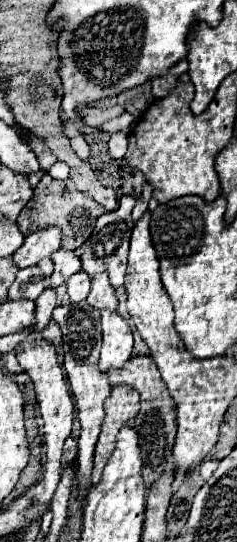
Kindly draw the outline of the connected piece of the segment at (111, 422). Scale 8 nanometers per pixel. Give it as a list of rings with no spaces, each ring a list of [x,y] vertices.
[[[127,385],[113,387],[111,395],[105,401],[105,421],[101,427],[101,435],[95,447],[95,467],[93,467],[93,485],[99,483],[103,467],[107,465],[107,459],[111,457],[111,451],[115,447],[115,439],[139,411],[139,393],[133,391]]]

